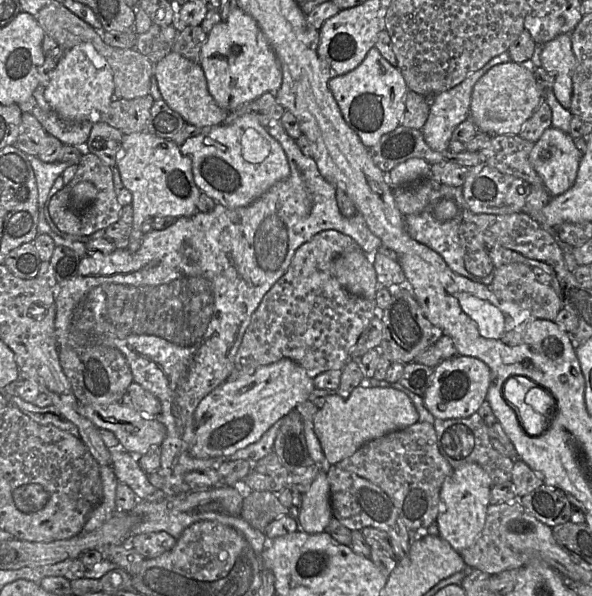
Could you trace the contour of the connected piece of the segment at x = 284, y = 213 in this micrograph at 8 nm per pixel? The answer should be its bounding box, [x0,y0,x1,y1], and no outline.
[53,121,382,558]

